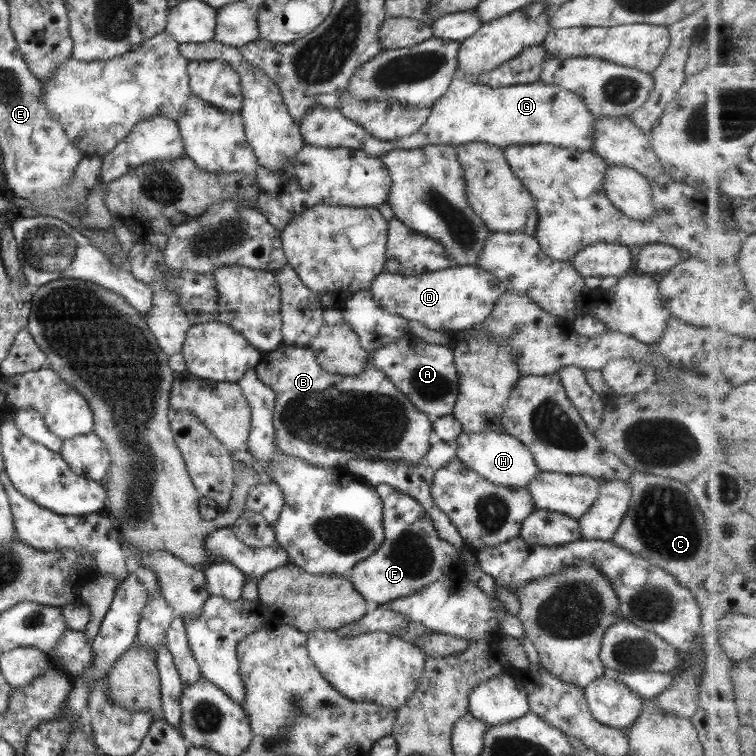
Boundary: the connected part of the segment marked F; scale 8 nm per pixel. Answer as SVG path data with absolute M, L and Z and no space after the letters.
M379 484L375 489L378 491L383 504L383 526L384 542L377 552L368 559L362 560L354 566L349 574L349 581L352 587L366 600L375 602L378 606L384 606L394 600L416 594L428 584L437 580L450 578L460 578L463 573L463 562L458 556L456 548L450 543L440 539L438 532L432 525L431 518L425 512L424 507L411 496L398 492L388 484Z

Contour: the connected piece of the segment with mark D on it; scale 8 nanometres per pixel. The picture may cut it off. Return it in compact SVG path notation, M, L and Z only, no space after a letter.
M478 265L450 266L416 276L382 271L372 281L370 292L380 306L406 321L424 324L430 330L468 331L481 326L507 284Z

